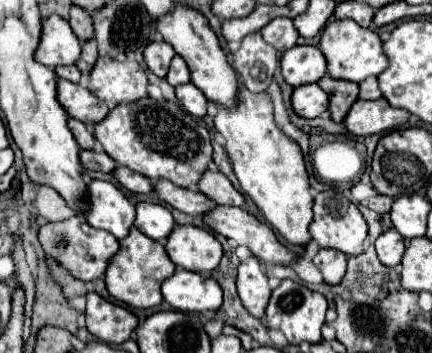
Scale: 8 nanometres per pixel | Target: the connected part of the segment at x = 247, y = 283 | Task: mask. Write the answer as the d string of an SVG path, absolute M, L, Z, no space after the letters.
M256 256L240 262L238 268L238 296L244 304L244 308L256 316L264 318L264 310L268 306L270 298L270 286L266 274L260 270L260 262Z

